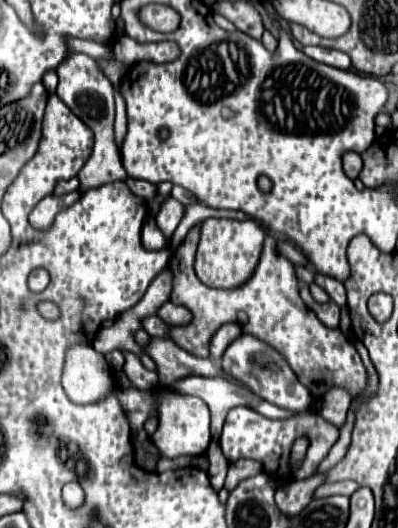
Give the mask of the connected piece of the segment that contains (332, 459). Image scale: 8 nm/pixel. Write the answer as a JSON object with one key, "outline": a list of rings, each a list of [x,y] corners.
{"outline":[[[348,410],[348,422],[340,428],[340,438],[338,438],[338,442],[332,446],[330,454],[328,454],[328,456],[326,456],[326,460],[320,464],[322,472],[326,472],[326,470],[330,470],[330,468],[334,468],[334,466],[336,466],[336,464],[346,456],[348,446],[350,446],[350,432],[352,432],[352,424],[354,424],[354,412],[352,412],[352,410]]]}

